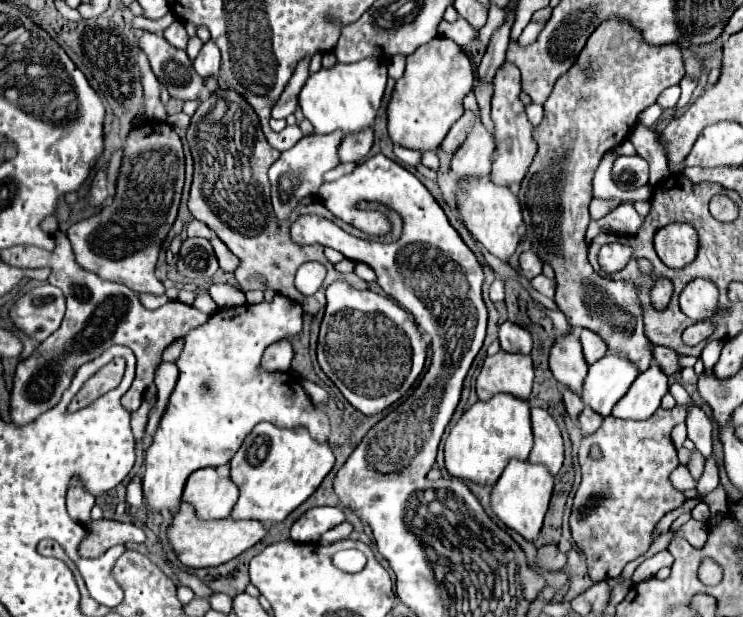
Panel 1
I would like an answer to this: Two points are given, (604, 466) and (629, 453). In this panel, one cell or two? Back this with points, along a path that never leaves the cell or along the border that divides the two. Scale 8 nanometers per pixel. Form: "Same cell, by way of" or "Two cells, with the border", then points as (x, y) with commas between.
Same cell, by way of (619, 457)

